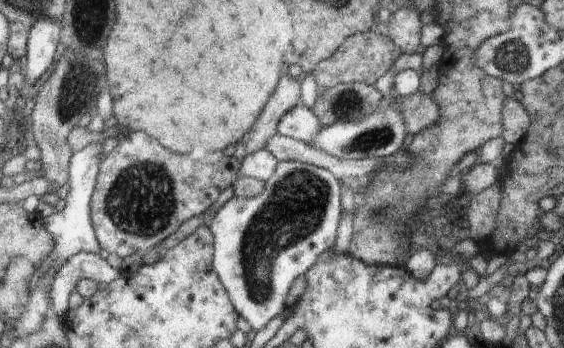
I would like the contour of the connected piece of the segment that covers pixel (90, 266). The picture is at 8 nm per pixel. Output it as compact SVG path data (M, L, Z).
M79 252L67 258L66 262L56 270L51 282L50 313L63 318L68 308L68 298L74 292L79 280L90 279L95 283L108 284L116 280L122 272L113 268L97 254Z

